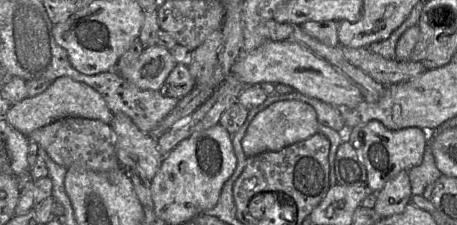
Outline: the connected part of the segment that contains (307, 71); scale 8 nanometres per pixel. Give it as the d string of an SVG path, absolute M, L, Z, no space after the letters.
M268 40L250 53L242 55L232 66L231 73L246 86L265 82L284 84L340 109L354 108L364 100L359 88L349 77L296 43Z

